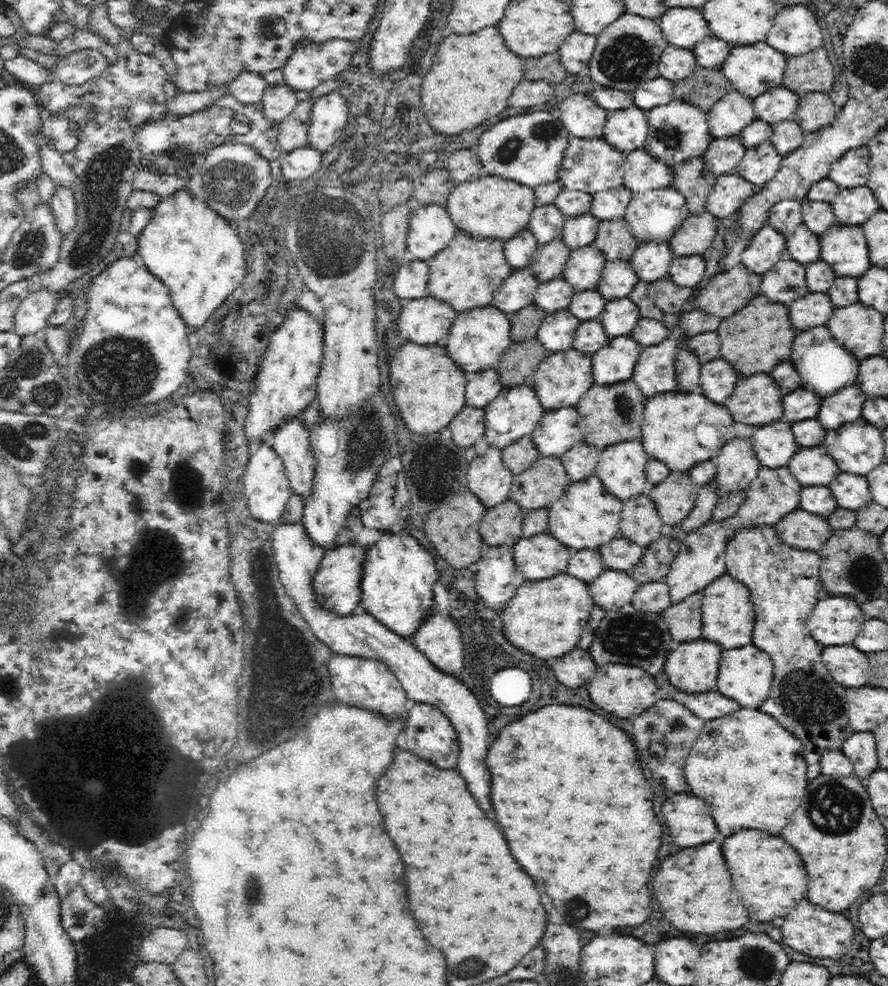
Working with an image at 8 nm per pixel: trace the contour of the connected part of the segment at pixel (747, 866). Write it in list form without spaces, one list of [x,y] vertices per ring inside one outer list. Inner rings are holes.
[[[742,830],[722,842],[722,854],[732,874],[734,888],[746,904],[750,916],[768,922],[776,916],[790,914],[796,908],[796,904],[792,902],[796,900],[796,896],[798,900],[806,898],[808,876],[802,858],[782,838],[770,836],[768,832],[760,830]]]

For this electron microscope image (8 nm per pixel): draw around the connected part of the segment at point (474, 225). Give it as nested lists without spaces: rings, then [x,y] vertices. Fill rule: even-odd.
[[[488,175],[488,178],[456,186],[448,196],[446,209],[458,232],[472,239],[496,239],[506,242],[527,230],[530,214],[535,209],[534,193],[533,189],[526,185]]]

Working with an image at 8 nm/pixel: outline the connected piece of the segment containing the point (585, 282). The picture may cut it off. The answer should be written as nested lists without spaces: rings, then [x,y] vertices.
[[[593,244],[571,251],[564,266],[565,283],[570,283],[575,292],[596,291],[605,267],[604,253]]]

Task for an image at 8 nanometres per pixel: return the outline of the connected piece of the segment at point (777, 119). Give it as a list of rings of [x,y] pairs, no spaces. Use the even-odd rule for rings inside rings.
[[[785,87],[776,88],[766,95],[758,96],[758,99],[753,100],[756,119],[769,125],[793,120],[799,98],[794,92]]]

